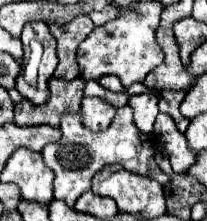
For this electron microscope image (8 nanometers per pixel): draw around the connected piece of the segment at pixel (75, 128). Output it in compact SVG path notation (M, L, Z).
M120 107L112 125L106 131L92 131L82 123L82 111L64 113L60 119L60 131L62 137L56 143L48 143L42 149L44 163L56 173L54 179L54 199L66 201L68 205L74 205L76 199L90 189L90 181L96 171L100 171L106 165L122 165L128 171L136 171L140 175L156 179L160 185L168 185L170 175L166 175L158 163L156 163L156 147L152 145L150 137L134 125L132 107Z

